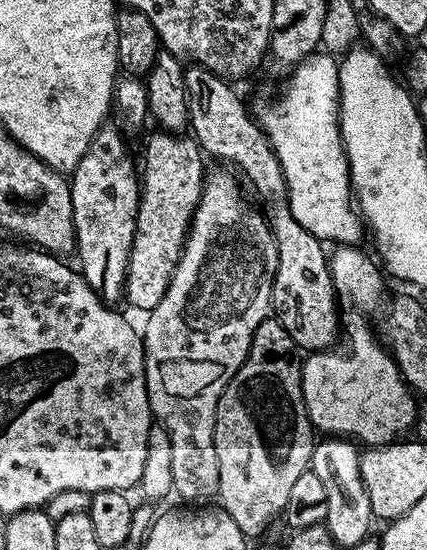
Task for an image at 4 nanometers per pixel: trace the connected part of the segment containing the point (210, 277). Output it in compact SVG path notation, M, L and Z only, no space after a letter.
M228 172L207 173L204 193L200 195L192 215L188 237L184 240L178 266L170 278L170 286L162 302L147 313L148 325L142 328L148 401L155 423L170 434L172 491L177 497L180 495L184 502L208 502L211 496L213 499L219 493L218 450L214 450L216 407L226 386L252 348L254 330L258 330L262 321L273 315L272 287L274 274L278 270L276 239L267 223L248 209L236 185L237 177Z

